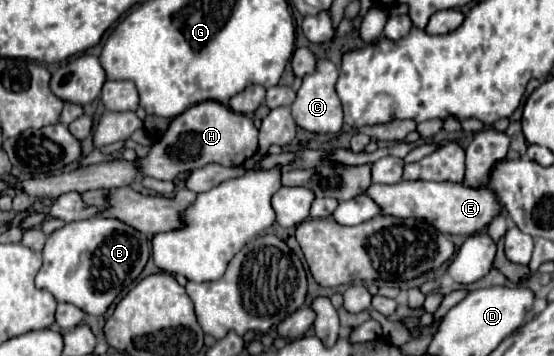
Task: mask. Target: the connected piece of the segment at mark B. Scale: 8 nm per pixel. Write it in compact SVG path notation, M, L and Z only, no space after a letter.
M88 218L68 222L54 230L42 250L42 268L36 286L54 294L58 302L68 302L92 316L102 316L122 288L130 286L144 270L150 256L146 234L116 218Z

